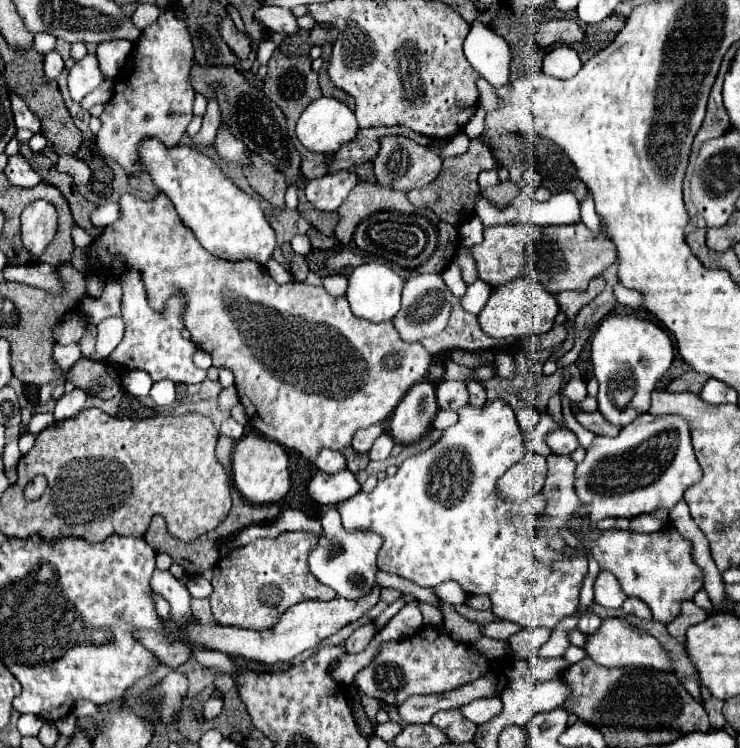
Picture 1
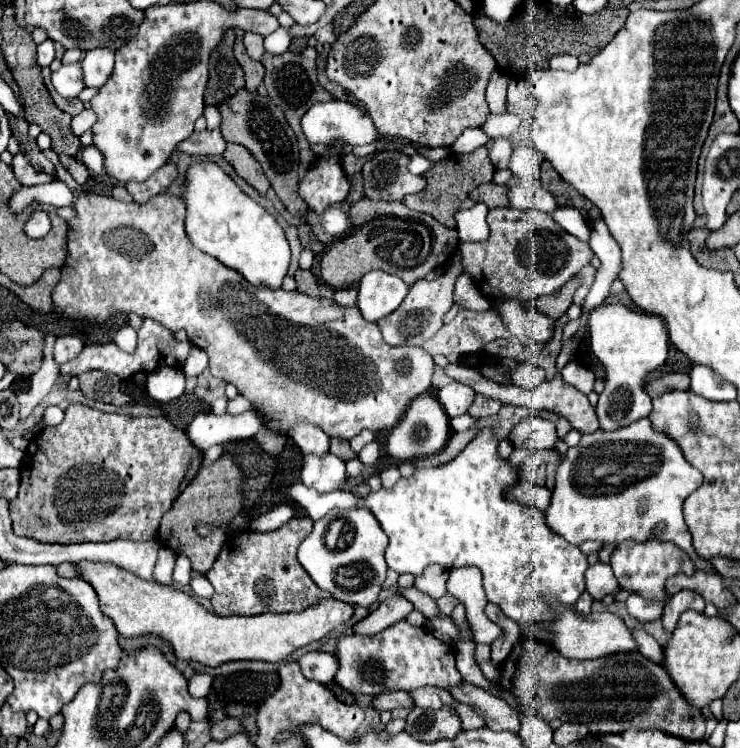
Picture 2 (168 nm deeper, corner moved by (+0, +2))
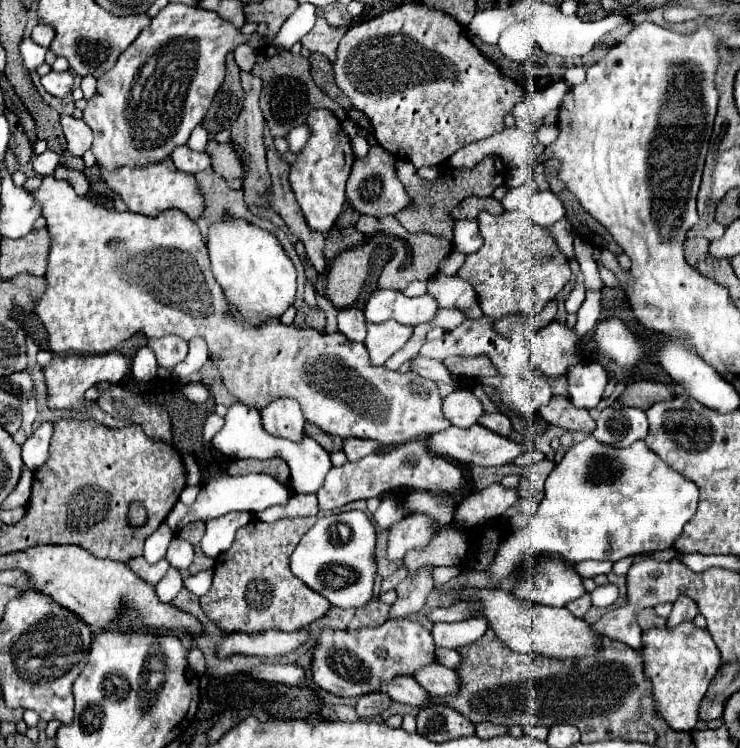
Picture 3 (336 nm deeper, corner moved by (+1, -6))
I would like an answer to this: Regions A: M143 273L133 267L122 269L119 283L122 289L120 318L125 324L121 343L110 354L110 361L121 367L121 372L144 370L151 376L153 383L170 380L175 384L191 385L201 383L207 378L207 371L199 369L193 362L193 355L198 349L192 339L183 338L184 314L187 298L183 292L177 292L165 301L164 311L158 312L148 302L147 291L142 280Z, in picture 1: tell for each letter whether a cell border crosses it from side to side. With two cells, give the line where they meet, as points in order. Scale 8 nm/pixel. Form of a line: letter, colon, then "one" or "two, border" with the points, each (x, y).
A: one

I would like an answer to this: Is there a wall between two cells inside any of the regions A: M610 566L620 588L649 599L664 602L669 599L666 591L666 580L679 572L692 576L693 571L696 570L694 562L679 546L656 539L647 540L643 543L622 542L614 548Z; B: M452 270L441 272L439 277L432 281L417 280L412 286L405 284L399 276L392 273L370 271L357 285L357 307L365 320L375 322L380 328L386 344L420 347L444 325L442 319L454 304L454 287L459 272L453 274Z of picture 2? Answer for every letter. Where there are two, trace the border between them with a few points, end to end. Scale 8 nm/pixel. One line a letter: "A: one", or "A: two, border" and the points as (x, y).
A: one
B: two, border (410, 286), (399, 305), (375, 322)

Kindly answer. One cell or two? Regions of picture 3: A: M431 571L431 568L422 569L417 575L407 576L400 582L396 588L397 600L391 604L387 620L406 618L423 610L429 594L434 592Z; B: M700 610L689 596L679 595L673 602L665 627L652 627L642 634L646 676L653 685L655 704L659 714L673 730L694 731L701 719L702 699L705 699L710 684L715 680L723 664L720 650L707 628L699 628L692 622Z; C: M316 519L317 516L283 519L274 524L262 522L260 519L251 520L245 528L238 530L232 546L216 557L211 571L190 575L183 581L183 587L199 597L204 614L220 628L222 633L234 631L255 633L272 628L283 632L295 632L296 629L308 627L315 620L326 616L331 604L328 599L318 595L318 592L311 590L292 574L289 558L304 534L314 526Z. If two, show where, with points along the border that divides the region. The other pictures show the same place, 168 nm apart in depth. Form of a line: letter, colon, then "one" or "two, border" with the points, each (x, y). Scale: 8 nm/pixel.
A: one
B: two, border (691, 621), (682, 621), (674, 628), (665, 627)
C: two, border (212, 570), (209, 590), (199, 597)

